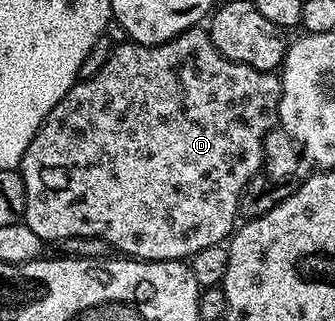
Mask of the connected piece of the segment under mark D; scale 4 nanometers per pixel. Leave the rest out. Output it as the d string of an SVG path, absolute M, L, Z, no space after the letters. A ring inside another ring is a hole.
M203 25L191 26L189 30L182 31L177 38L172 38L169 42L163 42L157 46L141 46L139 42L131 40L124 40L121 46L120 43L113 45L112 55L106 60L106 64L102 64L102 68L98 68L98 72L94 76L77 81L76 85L68 89L66 96L62 96L62 100L58 100L56 107L45 116L43 124L40 125L40 131L34 136L30 148L26 148L24 158L20 161L18 167L18 173L20 177L24 179L24 217L22 220L41 240L51 240L62 237L100 238L101 241L111 247L111 249L112 246L116 249L113 251L119 252L121 255L127 256L133 260L143 260L146 262L179 262L181 260L191 259L192 255L202 252L202 248L210 248L210 244L221 244L233 233L234 227L237 225L236 218L238 219L238 215L240 214L240 197L244 191L244 185L246 185L251 178L255 178L261 173L264 164L264 138L276 127L279 119L279 103L279 77L271 70L250 68L246 64L238 64L234 60L222 56L218 52L218 48L214 48L212 38L208 35L208 31Z

